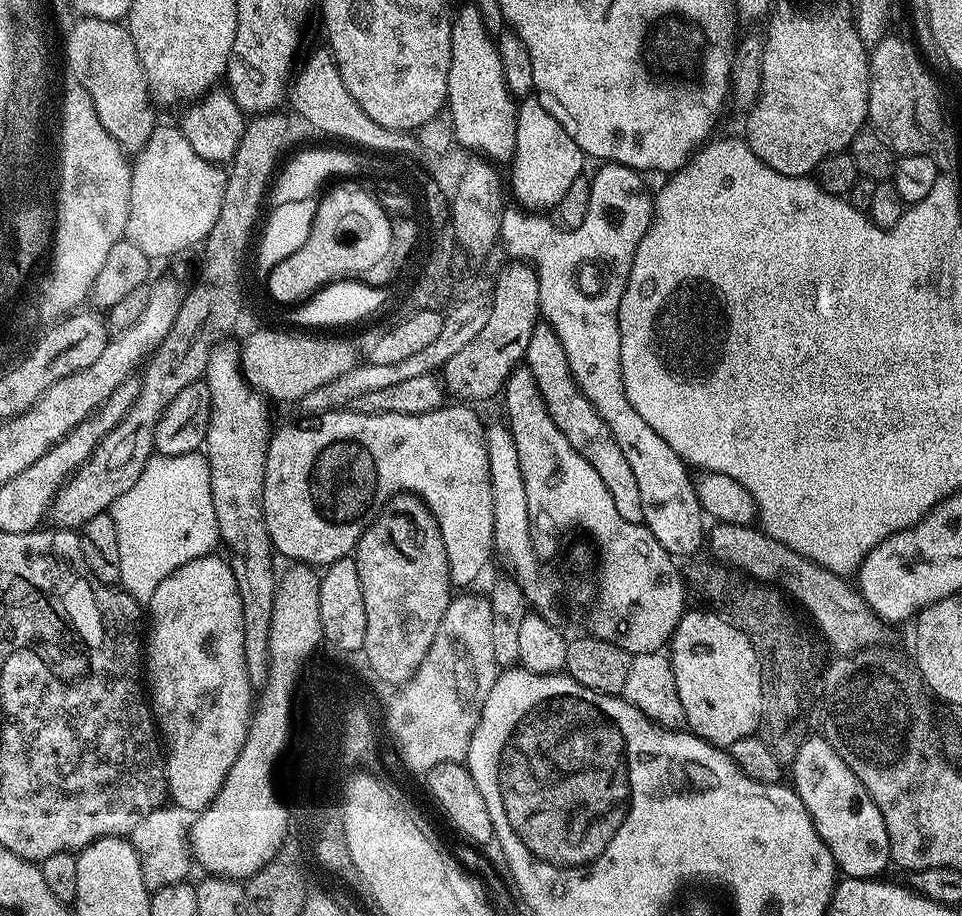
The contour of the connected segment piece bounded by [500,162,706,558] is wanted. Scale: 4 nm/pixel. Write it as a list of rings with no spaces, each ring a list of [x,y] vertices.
[[[605,163],[596,169],[591,177],[592,189],[590,190],[590,210],[586,210],[586,222],[582,222],[582,226],[571,230],[561,230],[555,223],[551,224],[544,214],[525,214],[523,211],[517,210],[515,207],[505,207],[502,214],[502,222],[500,223],[501,233],[516,232],[516,236],[520,240],[532,240],[532,244],[536,247],[536,260],[534,259],[534,267],[536,269],[536,277],[540,280],[540,314],[548,325],[554,330],[554,334],[558,334],[558,342],[562,342],[562,350],[566,350],[566,362],[570,366],[572,376],[576,379],[576,384],[583,394],[594,406],[594,410],[598,410],[598,414],[602,418],[602,422],[606,422],[606,426],[610,426],[610,434],[614,434],[614,442],[618,442],[618,446],[622,446],[622,454],[626,454],[626,462],[630,462],[630,470],[634,470],[634,478],[638,481],[638,494],[642,497],[642,514],[643,525],[650,530],[650,534],[654,534],[654,538],[658,538],[658,542],[662,542],[664,549],[668,551],[674,558],[680,556],[692,556],[700,547],[706,544],[706,528],[704,532],[704,523],[706,517],[702,506],[698,502],[698,494],[693,477],[688,477],[690,471],[689,465],[677,454],[674,446],[670,446],[670,442],[666,442],[666,438],[662,438],[662,434],[657,434],[647,422],[643,421],[642,414],[638,414],[638,410],[634,410],[634,406],[630,406],[630,398],[626,398],[626,390],[622,382],[622,362],[620,361],[620,303],[622,302],[622,294],[628,285],[630,278],[630,270],[634,262],[634,254],[638,250],[638,246],[642,242],[642,238],[646,234],[646,230],[652,225],[652,213],[654,211],[654,196],[650,191],[644,189],[644,180],[639,171],[634,168],[627,168],[625,164]]]

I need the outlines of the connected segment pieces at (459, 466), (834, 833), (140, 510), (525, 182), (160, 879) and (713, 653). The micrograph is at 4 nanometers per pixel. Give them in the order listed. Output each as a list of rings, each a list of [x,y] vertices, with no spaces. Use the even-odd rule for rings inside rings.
[[[453,403],[453,408],[441,406],[422,412],[420,414],[366,414],[359,410],[353,412],[340,412],[341,410],[323,411],[319,414],[309,415],[309,420],[304,420],[301,424],[284,424],[271,433],[271,440],[266,454],[265,472],[268,473],[267,483],[267,514],[268,525],[272,530],[272,536],[279,544],[278,552],[281,557],[286,557],[292,553],[293,556],[302,556],[313,566],[327,566],[334,561],[340,560],[344,556],[352,556],[356,543],[360,541],[360,535],[364,533],[370,518],[375,517],[387,505],[393,496],[404,494],[415,494],[421,497],[432,516],[438,522],[442,542],[446,546],[446,558],[450,566],[453,585],[472,584],[484,572],[484,567],[488,564],[488,559],[494,556],[494,545],[492,543],[492,531],[494,530],[494,494],[490,486],[490,458],[486,458],[486,442],[484,433],[486,431],[485,421],[480,421],[476,417],[475,407],[465,406],[463,403]]]
[[[810,742],[808,748],[800,751],[800,760],[796,760],[795,771],[796,774],[790,779],[791,787],[802,798],[822,842],[826,842],[826,846],[834,858],[837,869],[845,877],[853,880],[879,877],[880,871],[892,860],[890,842],[886,834],[886,822],[882,822],[882,814],[878,810],[878,806],[870,798],[866,786],[862,786],[862,782],[858,782],[854,770],[840,764],[837,756],[832,756],[832,751],[824,748],[822,742]]]
[[[191,452],[177,456],[154,454],[146,462],[138,482],[113,502],[111,509],[114,526],[118,530],[118,554],[120,555],[119,587],[136,599],[141,606],[151,605],[154,590],[174,570],[186,566],[186,562],[209,555],[215,544],[221,543],[214,502],[211,500],[210,466],[204,454]]]
[[[528,98],[519,105],[516,114],[516,146],[512,156],[512,184],[510,180],[510,192],[516,195],[515,203],[528,210],[555,209],[562,202],[562,194],[574,183],[584,171],[584,151],[578,146],[575,135],[563,123],[559,124],[536,98]]]
[[[175,806],[156,808],[130,834],[134,850],[138,854],[138,862],[142,866],[144,885],[150,890],[182,884],[189,879],[188,871],[194,868],[194,857],[190,847],[190,827],[194,819],[193,813]]]
[[[684,616],[678,622],[670,641],[670,659],[674,670],[674,682],[678,682],[678,698],[682,698],[682,710],[686,710],[685,725],[695,736],[701,736],[706,742],[716,745],[718,748],[727,750],[738,738],[746,738],[744,732],[752,732],[752,724],[756,724],[756,712],[760,712],[760,672],[756,672],[756,656],[752,656],[752,648],[748,648],[748,640],[740,636],[740,632],[732,632],[732,628],[724,628],[720,620],[712,620],[712,616]]]

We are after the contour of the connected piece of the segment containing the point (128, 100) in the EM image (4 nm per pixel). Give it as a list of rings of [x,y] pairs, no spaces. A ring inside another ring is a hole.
[[[88,20],[87,23],[80,24],[73,32],[71,59],[73,68],[79,72],[84,84],[91,88],[101,125],[116,137],[122,148],[143,148],[158,126],[158,120],[155,110],[152,109],[148,79],[127,27],[111,20],[101,23]]]

